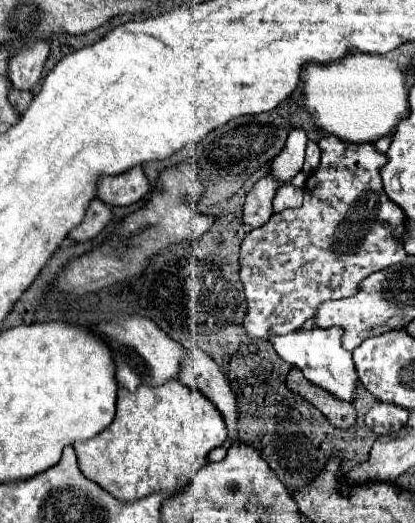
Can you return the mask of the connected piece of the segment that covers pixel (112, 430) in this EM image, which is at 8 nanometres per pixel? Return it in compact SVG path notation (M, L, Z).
M169 381L161 387L141 385L135 393L127 391L125 387L117 393L117 415L113 423L103 429L99 435L75 443L79 469L81 473L95 481L101 489L111 493L119 501L137 501L151 493L177 493L187 489L191 477L207 463L207 455L211 449L223 445L227 439L227 429L223 417L217 413L217 407L197 395L193 389L185 389L181 381Z

